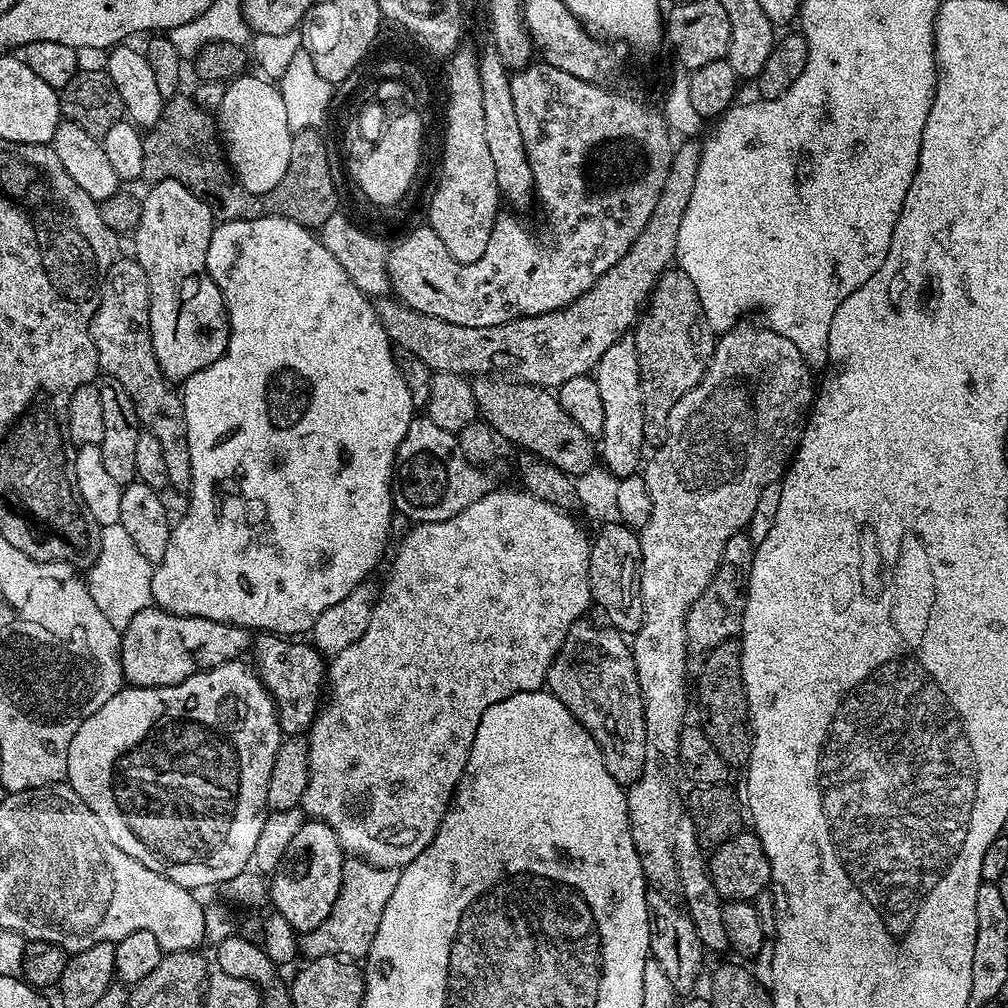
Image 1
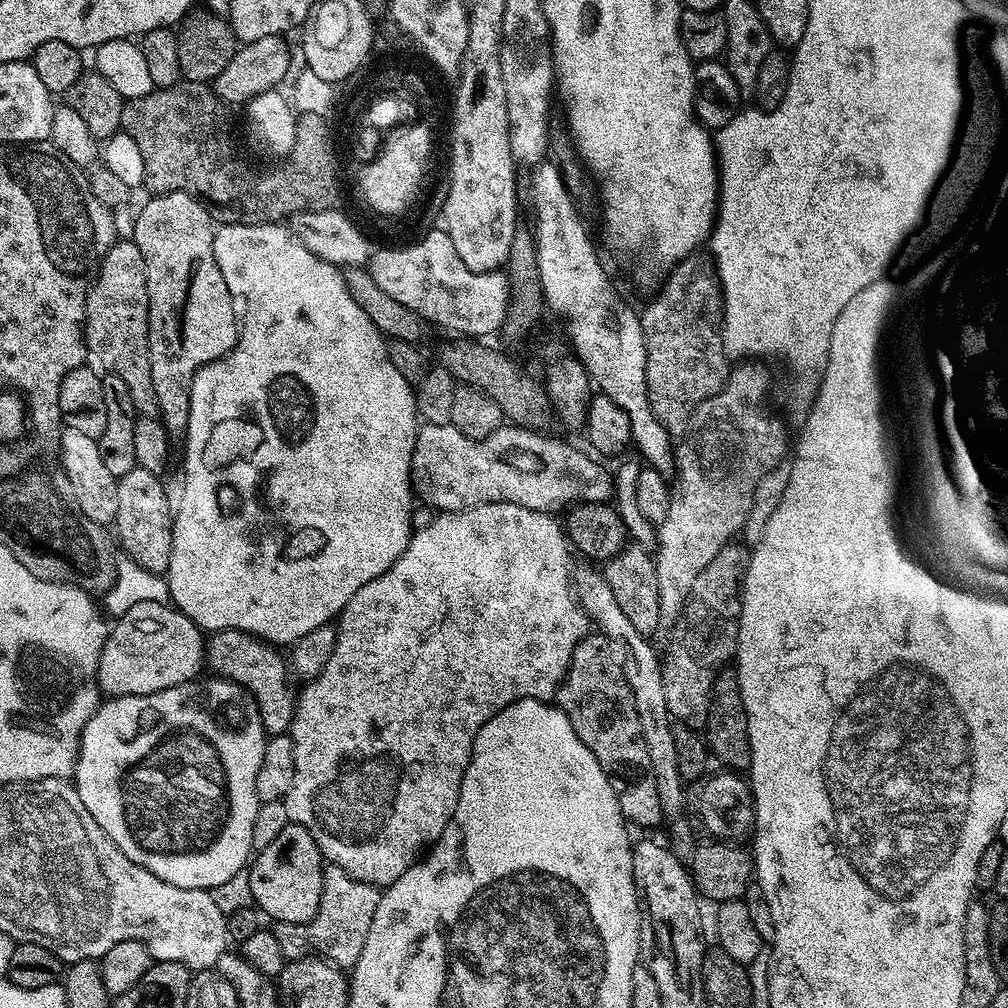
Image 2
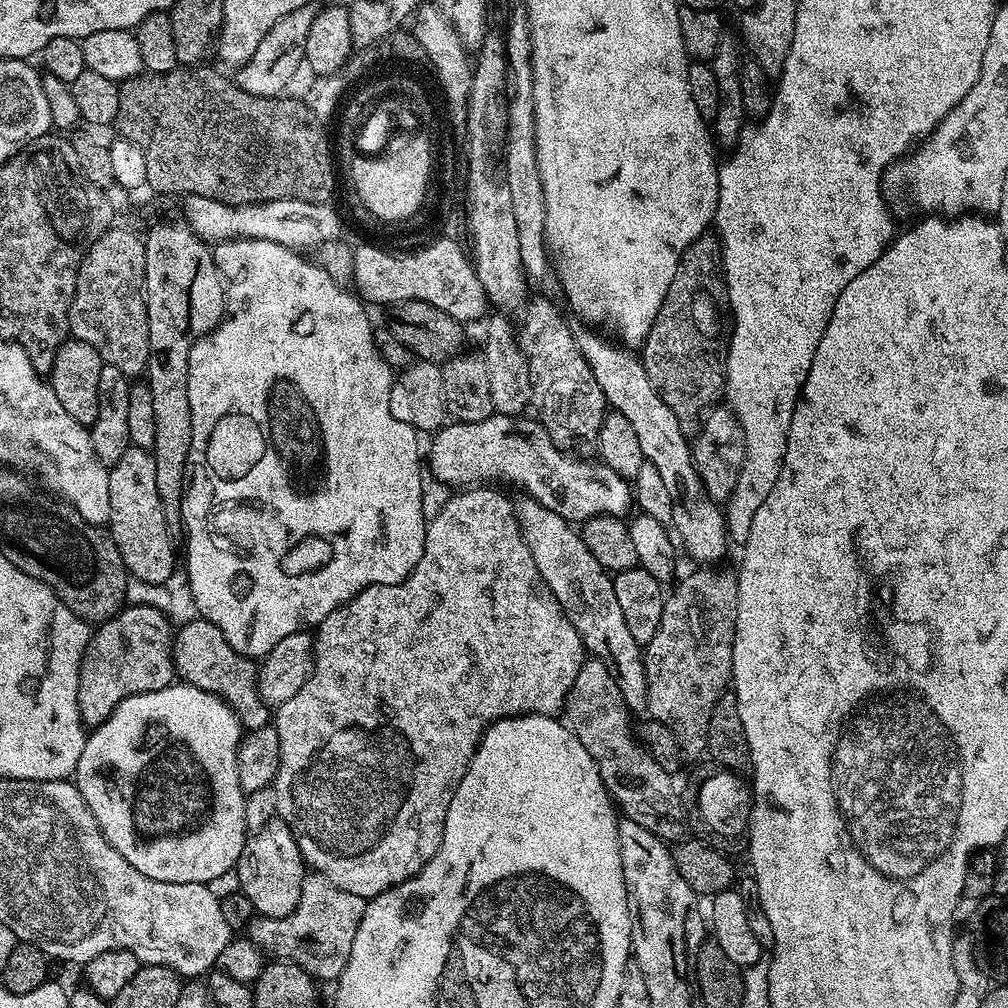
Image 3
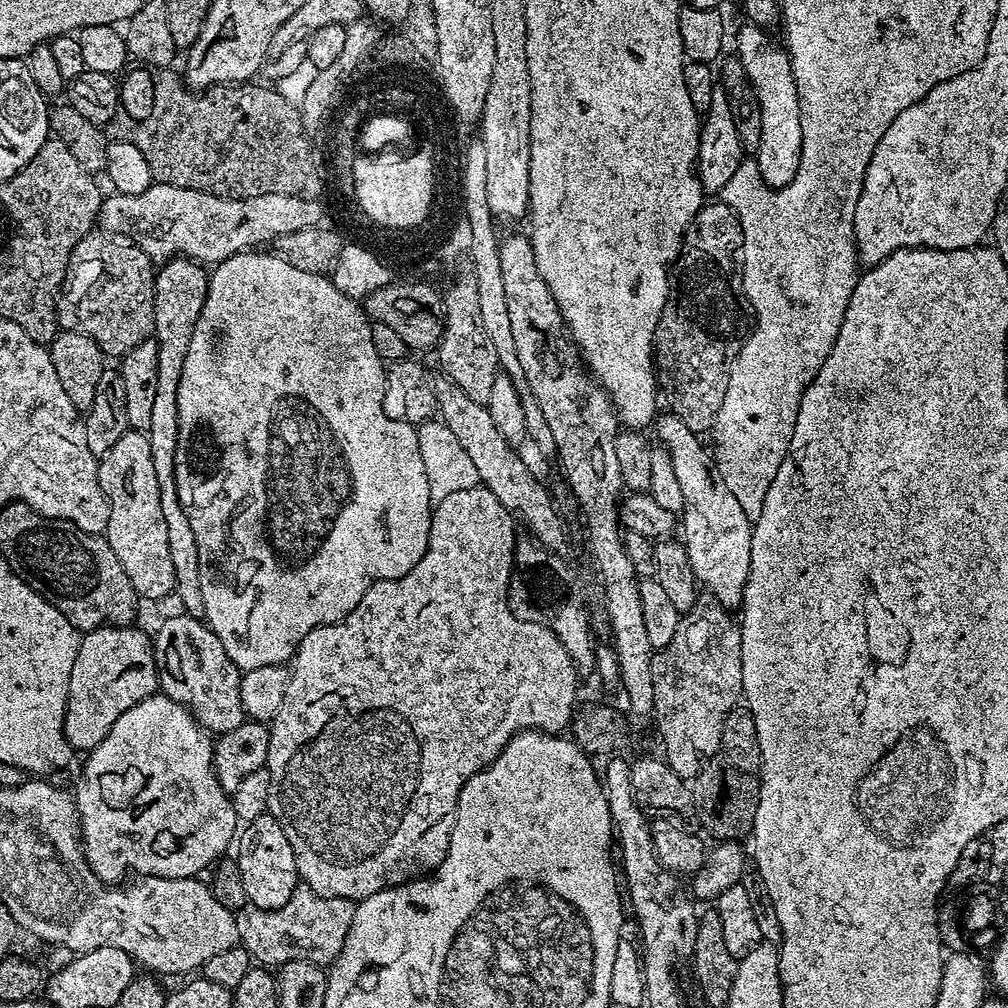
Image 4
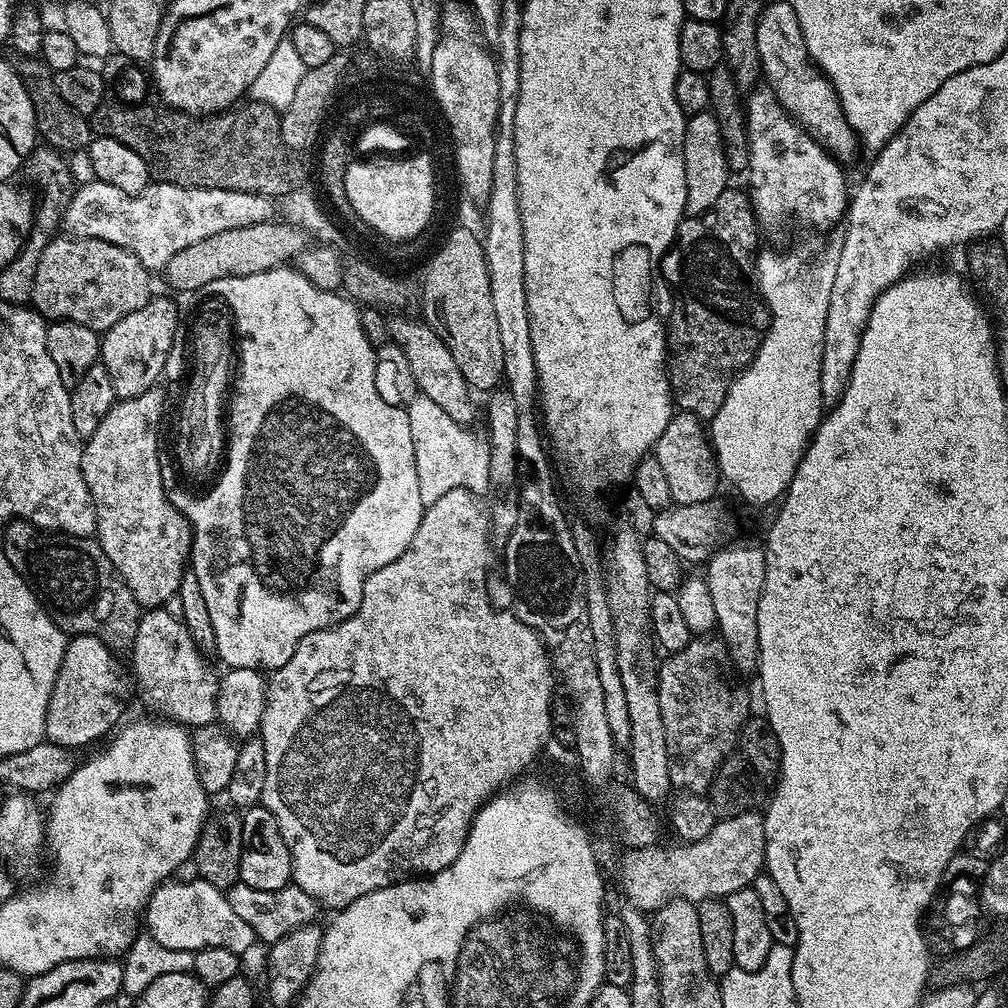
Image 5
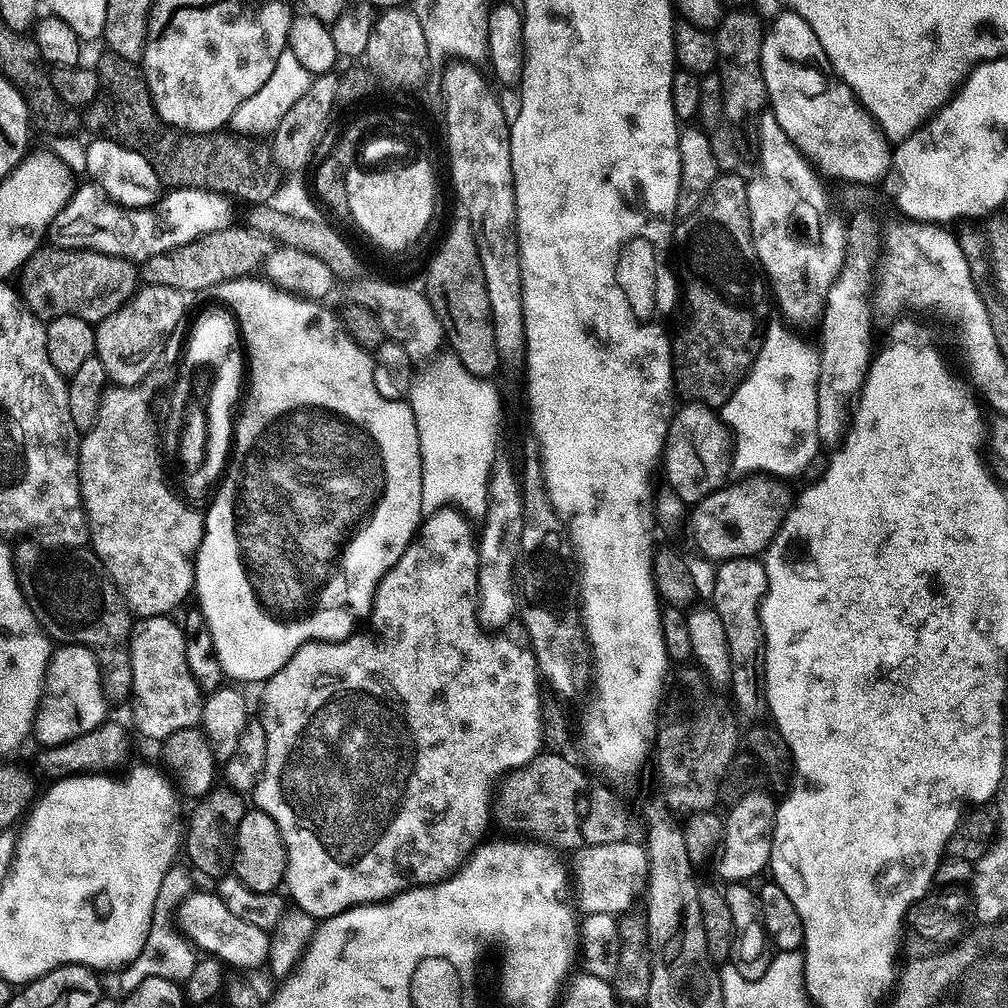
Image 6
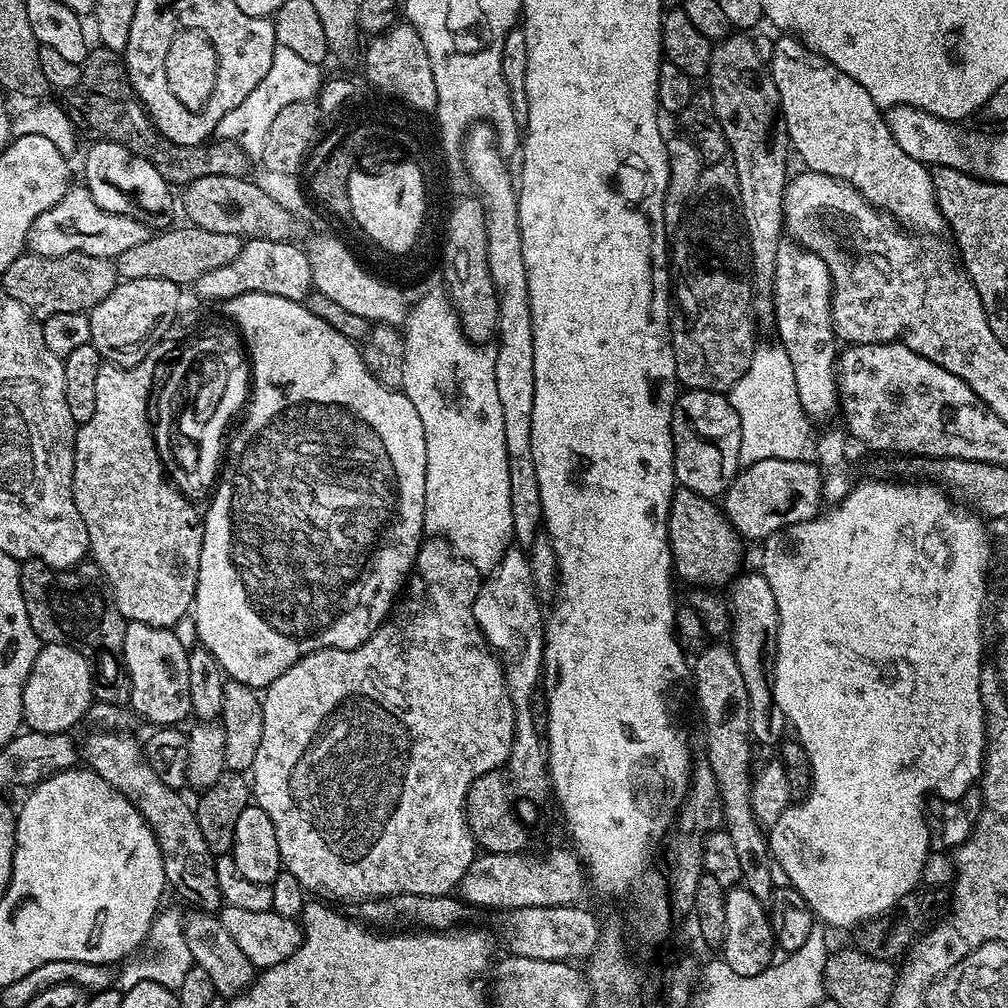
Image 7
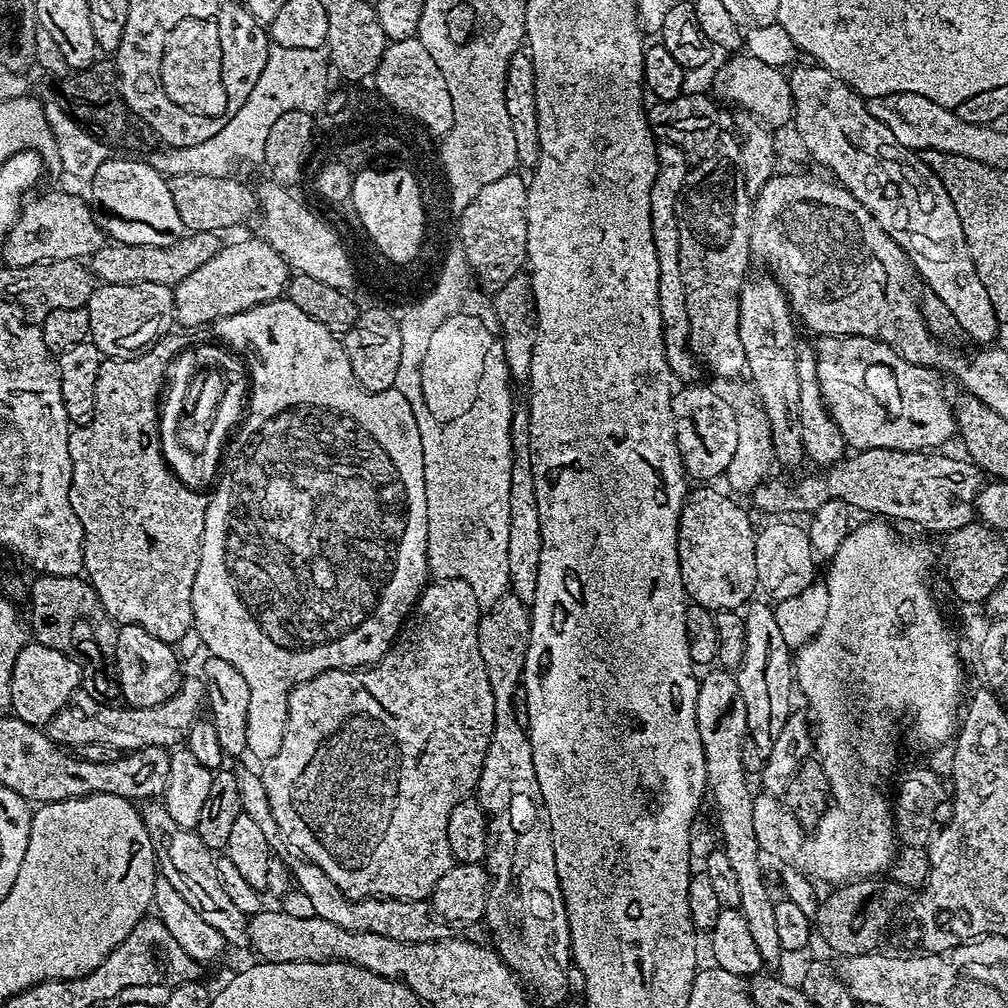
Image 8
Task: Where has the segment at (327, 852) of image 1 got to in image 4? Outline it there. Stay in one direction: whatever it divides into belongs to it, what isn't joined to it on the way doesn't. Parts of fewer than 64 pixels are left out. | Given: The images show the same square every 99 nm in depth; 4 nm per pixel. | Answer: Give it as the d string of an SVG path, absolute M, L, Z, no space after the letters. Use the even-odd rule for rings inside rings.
M265 814L247 821L238 836L240 853L234 856L234 863L242 878L247 903L258 906L262 910L278 910L278 906L286 906L290 902L290 894L301 883L298 866L294 862L294 850L290 846L290 838L286 838L286 830L270 814Z

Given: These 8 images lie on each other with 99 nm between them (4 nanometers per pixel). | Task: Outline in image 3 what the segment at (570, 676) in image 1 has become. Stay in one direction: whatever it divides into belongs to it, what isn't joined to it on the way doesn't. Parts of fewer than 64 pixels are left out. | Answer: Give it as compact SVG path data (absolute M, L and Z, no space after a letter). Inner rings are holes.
M588 658L580 665L578 678L574 678L574 686L570 686L566 694L562 716L582 746L586 746L590 758L594 758L602 782L617 809L627 819L638 822L638 826L646 826L646 830L668 832L675 826L676 820L683 816L685 819L686 808L684 812L680 805L680 796L672 781L675 780L673 773L653 763L647 748L636 748L634 740L630 738L625 728L622 699L616 675L602 661Z

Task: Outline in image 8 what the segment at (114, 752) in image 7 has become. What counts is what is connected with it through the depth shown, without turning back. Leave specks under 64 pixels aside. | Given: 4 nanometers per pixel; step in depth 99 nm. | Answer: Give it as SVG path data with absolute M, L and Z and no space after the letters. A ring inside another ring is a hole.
M162 802L145 803L140 808L140 817L156 851L159 873L174 886L174 890L182 894L182 898L186 898L186 902L190 902L190 906L194 906L194 910L198 910L198 914L202 914L202 918L206 918L206 922L210 922L210 926L214 926L214 930L218 930L218 934L222 934L225 942L229 945L247 945L249 917L234 906L226 886L222 886L213 849L203 844L196 830L183 828L174 822L173 815Z

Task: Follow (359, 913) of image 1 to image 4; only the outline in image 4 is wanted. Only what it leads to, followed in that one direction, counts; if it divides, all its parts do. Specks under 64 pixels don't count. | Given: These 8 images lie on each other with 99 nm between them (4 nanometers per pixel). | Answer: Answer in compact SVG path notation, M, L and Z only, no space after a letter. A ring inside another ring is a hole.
M298 886L290 894L286 906L278 910L262 910L246 903L235 913L240 944L260 966L279 966L291 960L308 960L312 964L331 966L338 958L346 934L350 934L350 922L356 913L356 904L346 898L326 898L314 894L314 890Z

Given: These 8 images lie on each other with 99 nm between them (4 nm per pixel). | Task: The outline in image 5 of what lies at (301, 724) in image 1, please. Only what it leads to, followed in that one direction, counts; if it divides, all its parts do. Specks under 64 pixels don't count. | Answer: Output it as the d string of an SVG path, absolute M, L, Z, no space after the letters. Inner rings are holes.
M163 607L145 611L138 622L138 634L130 649L132 664L136 667L134 684L140 687L144 700L153 708L157 717L181 726L195 730L213 723L216 720L216 699L218 698L218 672L207 664L205 653L201 652L200 645L190 638L183 619L171 617Z

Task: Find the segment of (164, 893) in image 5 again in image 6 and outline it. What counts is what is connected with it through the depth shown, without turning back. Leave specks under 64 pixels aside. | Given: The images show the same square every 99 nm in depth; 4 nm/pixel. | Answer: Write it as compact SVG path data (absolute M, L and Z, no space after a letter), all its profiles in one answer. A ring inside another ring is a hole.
M191 891L180 906L178 924L184 936L201 953L215 956L225 965L261 969L267 965L269 933L258 926L250 926L250 922L242 922L242 918L230 914L230 910L226 910L226 902L222 902L215 891Z

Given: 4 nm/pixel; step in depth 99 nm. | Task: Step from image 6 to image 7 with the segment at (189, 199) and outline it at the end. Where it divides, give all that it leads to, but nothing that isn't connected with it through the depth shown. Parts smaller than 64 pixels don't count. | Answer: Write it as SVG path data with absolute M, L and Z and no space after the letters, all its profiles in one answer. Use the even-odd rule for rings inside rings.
M73 186L64 195L62 202L38 214L34 226L30 226L26 248L33 256L61 256L81 252L91 256L115 258L138 246L138 242L146 242L149 236L150 229L147 224L138 222L132 216L102 210L102 206L94 202L87 187Z

